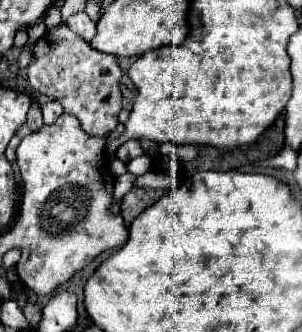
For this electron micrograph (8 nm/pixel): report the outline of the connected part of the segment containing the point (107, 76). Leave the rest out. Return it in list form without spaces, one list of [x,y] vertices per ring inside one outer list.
[[[62,24],[38,40],[34,62],[28,66],[30,86],[40,94],[58,100],[64,112],[78,118],[88,136],[108,136],[118,126],[118,114],[122,110],[120,78],[122,70],[116,58],[94,50]]]

